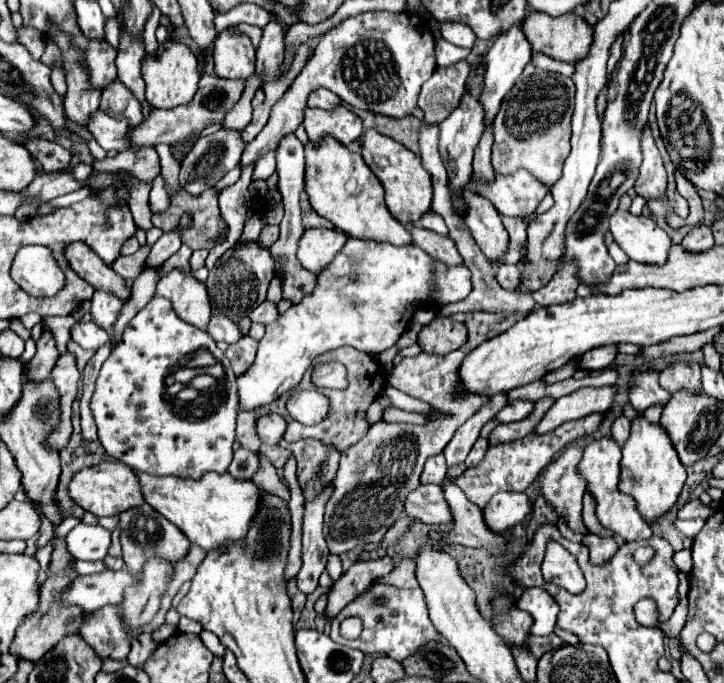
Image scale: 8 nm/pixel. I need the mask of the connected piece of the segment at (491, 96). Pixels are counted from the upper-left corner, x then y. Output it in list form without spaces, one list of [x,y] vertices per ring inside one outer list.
[[[521,21],[511,25],[507,31],[503,31],[495,43],[491,45],[489,53],[487,53],[487,73],[485,73],[485,91],[481,95],[481,103],[485,107],[485,125],[489,125],[495,119],[497,107],[501,105],[501,99],[509,93],[509,89],[515,85],[515,81],[521,77],[525,65],[531,61],[533,49],[531,43],[527,41],[523,29],[521,29]]]

